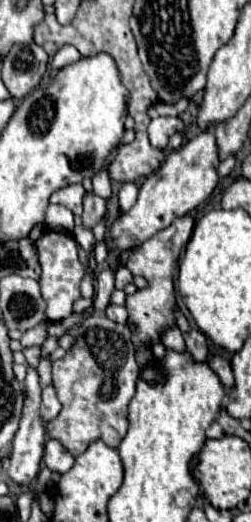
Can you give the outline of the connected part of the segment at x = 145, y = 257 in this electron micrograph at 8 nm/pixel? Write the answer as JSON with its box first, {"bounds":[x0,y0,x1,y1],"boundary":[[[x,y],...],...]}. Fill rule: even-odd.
{"bounds":[125,214,195,346],"boundary":[[[191,214],[175,218],[171,222],[171,226],[167,226],[165,230],[159,230],[155,236],[151,236],[147,242],[143,242],[125,262],[125,266],[133,274],[139,274],[149,282],[149,286],[145,290],[137,290],[133,296],[127,296],[127,304],[125,304],[125,308],[129,310],[129,324],[133,330],[133,344],[135,346],[151,344],[153,340],[161,338],[161,334],[167,326],[175,324],[175,318],[173,318],[173,308],[175,308],[173,270],[177,268],[181,248],[191,238],[193,226],[195,226],[195,220]]]}

